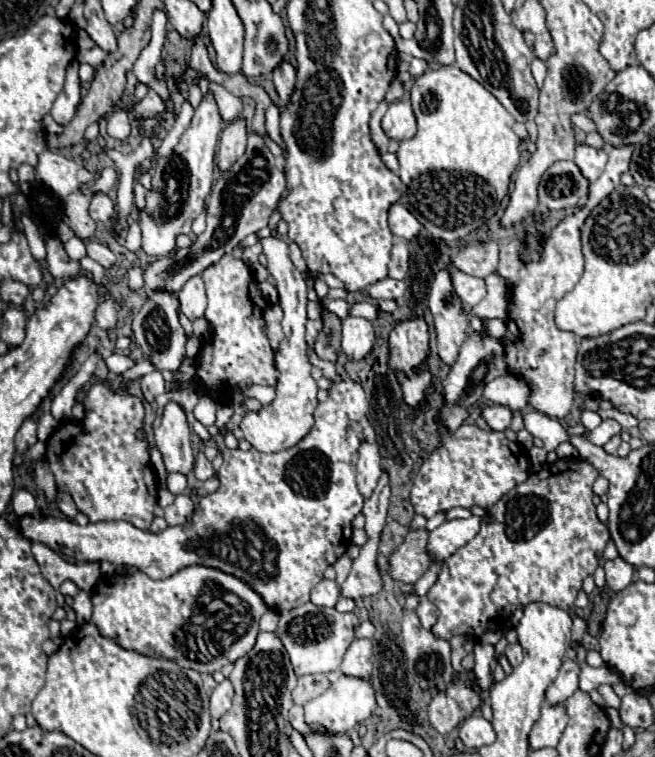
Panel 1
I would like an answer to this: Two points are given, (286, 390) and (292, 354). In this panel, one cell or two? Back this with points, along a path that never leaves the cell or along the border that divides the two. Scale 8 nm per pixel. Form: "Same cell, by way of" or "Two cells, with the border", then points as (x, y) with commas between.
Same cell, by way of (298, 372)

